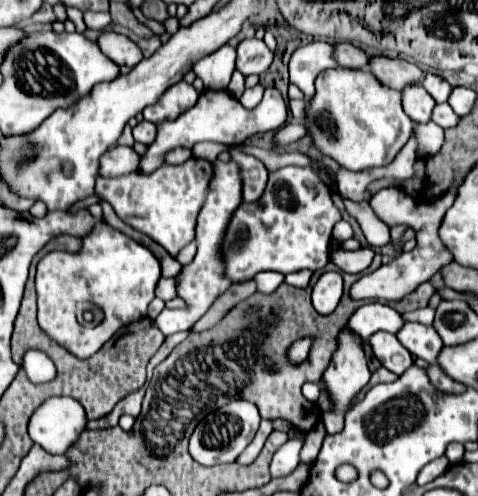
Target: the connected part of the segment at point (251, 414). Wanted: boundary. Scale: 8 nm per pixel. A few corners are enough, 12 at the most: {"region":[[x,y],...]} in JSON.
{"region":[[231,400],[195,426],[189,454],[203,466],[235,462],[261,422]]}

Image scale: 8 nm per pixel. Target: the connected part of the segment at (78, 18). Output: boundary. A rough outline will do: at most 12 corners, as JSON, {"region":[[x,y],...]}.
{"region":[[66,7],[68,19],[74,23],[76,31],[85,32],[87,27],[83,12]]}

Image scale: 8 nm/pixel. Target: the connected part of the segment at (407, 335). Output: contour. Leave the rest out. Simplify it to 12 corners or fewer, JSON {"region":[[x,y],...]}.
{"region":[[405,322],[399,342],[435,364],[443,342],[433,326]]}

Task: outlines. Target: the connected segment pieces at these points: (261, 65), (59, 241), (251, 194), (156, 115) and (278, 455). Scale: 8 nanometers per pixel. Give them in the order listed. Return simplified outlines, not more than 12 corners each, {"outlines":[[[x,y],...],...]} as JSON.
{"outlines":[[[249,38],[237,46],[235,68],[243,74],[263,74],[273,52],[263,40]],[[57,236],[47,242],[41,252],[67,250],[77,252],[79,240],[75,236]],[[231,150],[239,164],[243,200],[255,202],[265,190],[267,168],[255,156]],[[179,82],[157,104],[143,110],[145,120],[159,124],[189,110],[199,92]],[[303,434],[287,440],[273,456],[273,478],[287,476],[299,464]]]}

